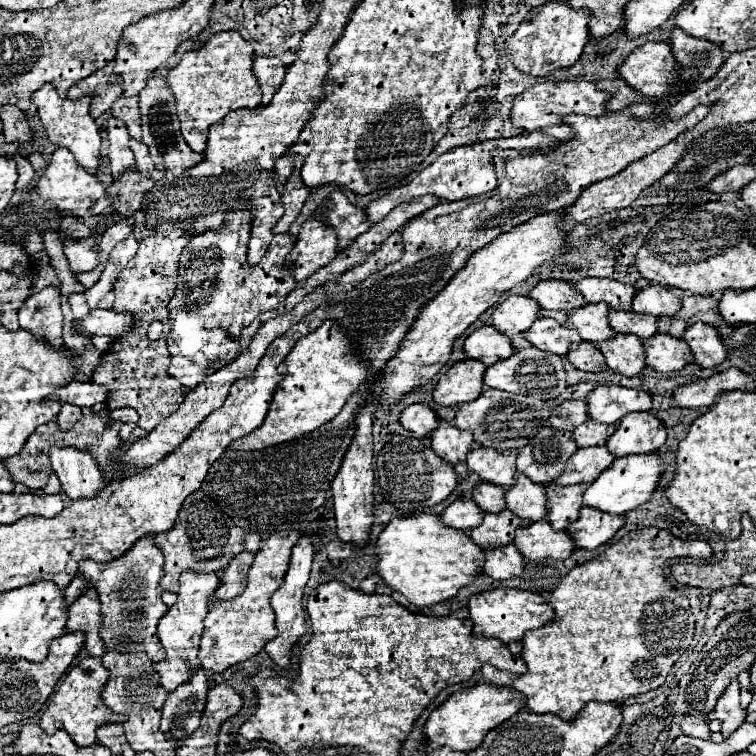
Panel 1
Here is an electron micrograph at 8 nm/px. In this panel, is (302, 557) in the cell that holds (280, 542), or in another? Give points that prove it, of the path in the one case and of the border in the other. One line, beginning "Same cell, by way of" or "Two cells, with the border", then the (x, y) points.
Two cells, with the border (277, 633), (276, 615), (271, 605), (271, 597), (280, 587), (280, 584), (283, 584), (284, 576), (289, 568), (294, 544), (299, 542), (303, 533)

